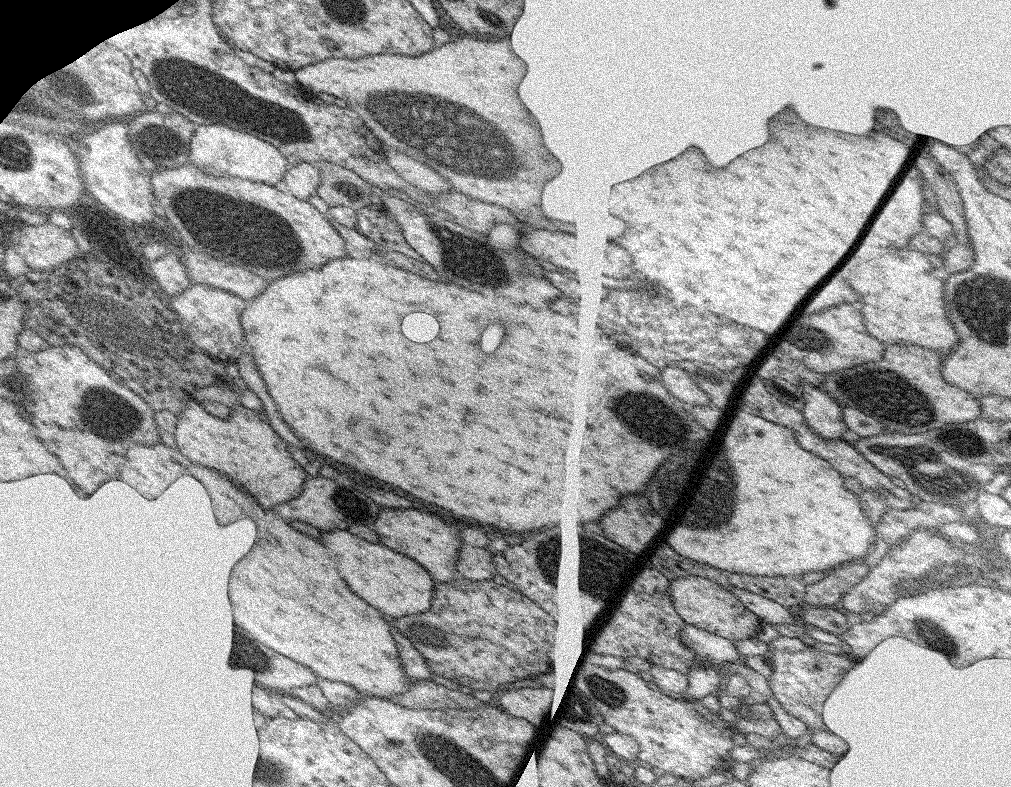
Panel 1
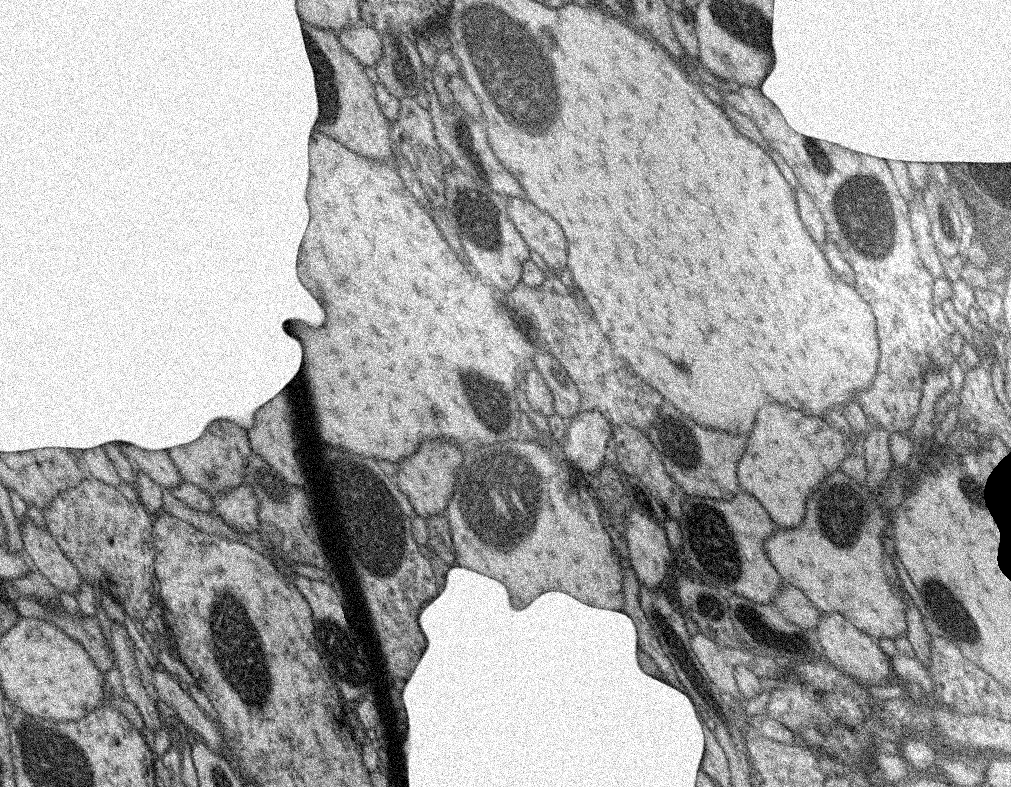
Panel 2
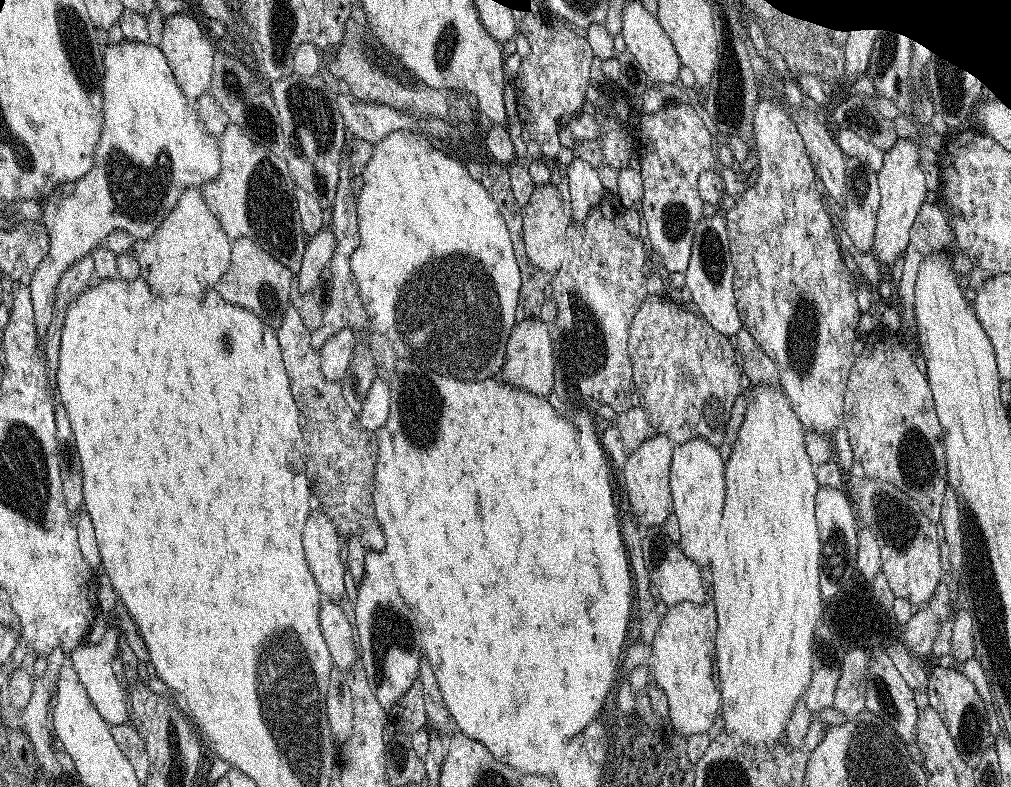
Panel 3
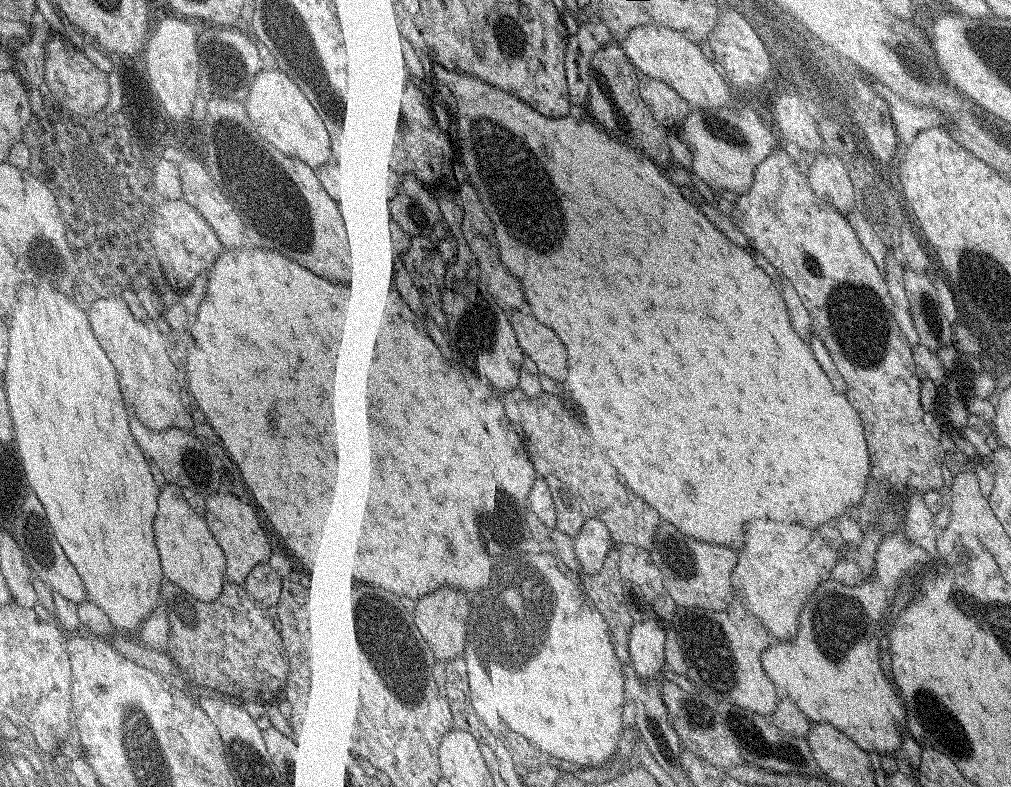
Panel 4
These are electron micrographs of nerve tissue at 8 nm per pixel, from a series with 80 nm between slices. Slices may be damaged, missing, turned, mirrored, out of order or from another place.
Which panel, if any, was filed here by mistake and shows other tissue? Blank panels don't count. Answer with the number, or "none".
none

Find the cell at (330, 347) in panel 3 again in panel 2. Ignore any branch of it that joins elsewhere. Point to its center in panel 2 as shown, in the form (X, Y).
(587, 441)

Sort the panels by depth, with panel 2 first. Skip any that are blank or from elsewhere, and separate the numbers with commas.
2, 4, 1, 3

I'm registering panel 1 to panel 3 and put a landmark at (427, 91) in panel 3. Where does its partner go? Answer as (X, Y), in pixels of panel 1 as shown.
(908, 592)

